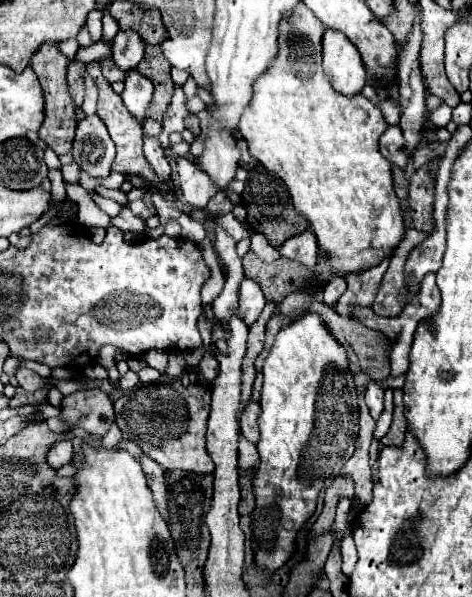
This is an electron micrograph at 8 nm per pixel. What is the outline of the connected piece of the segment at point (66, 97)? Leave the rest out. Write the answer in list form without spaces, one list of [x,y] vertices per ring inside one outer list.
[[[46,42],[42,44],[32,60],[30,60],[30,68],[36,72],[42,90],[44,90],[44,100],[46,100],[46,118],[42,128],[38,130],[38,136],[56,152],[56,154],[66,154],[72,148],[72,140],[74,140],[74,130],[78,124],[76,118],[76,106],[72,102],[70,96],[70,88],[68,88],[68,80],[66,80],[66,72],[68,72],[68,64],[70,60],[60,52],[58,42]]]

